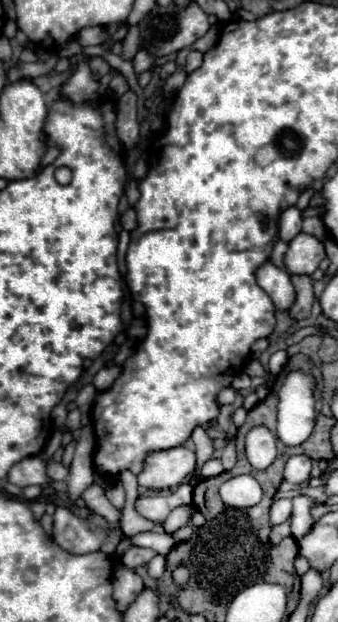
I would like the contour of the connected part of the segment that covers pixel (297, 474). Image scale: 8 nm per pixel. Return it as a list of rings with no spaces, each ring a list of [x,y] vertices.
[[[292,455],[286,463],[284,479],[300,485],[310,479],[310,469],[312,469],[312,459],[308,455]]]

